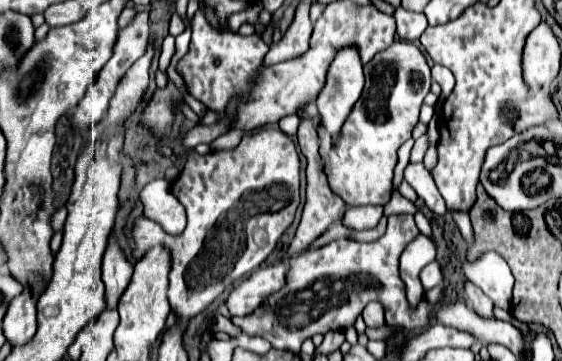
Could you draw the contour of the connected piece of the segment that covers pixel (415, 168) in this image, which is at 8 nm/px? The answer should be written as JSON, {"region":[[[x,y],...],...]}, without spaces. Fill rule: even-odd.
{"region":[[[408,163],[408,167],[404,169],[404,181],[408,181],[412,189],[418,193],[418,197],[426,201],[430,211],[438,215],[446,213],[446,203],[440,197],[432,173],[424,167],[424,163]]]}

